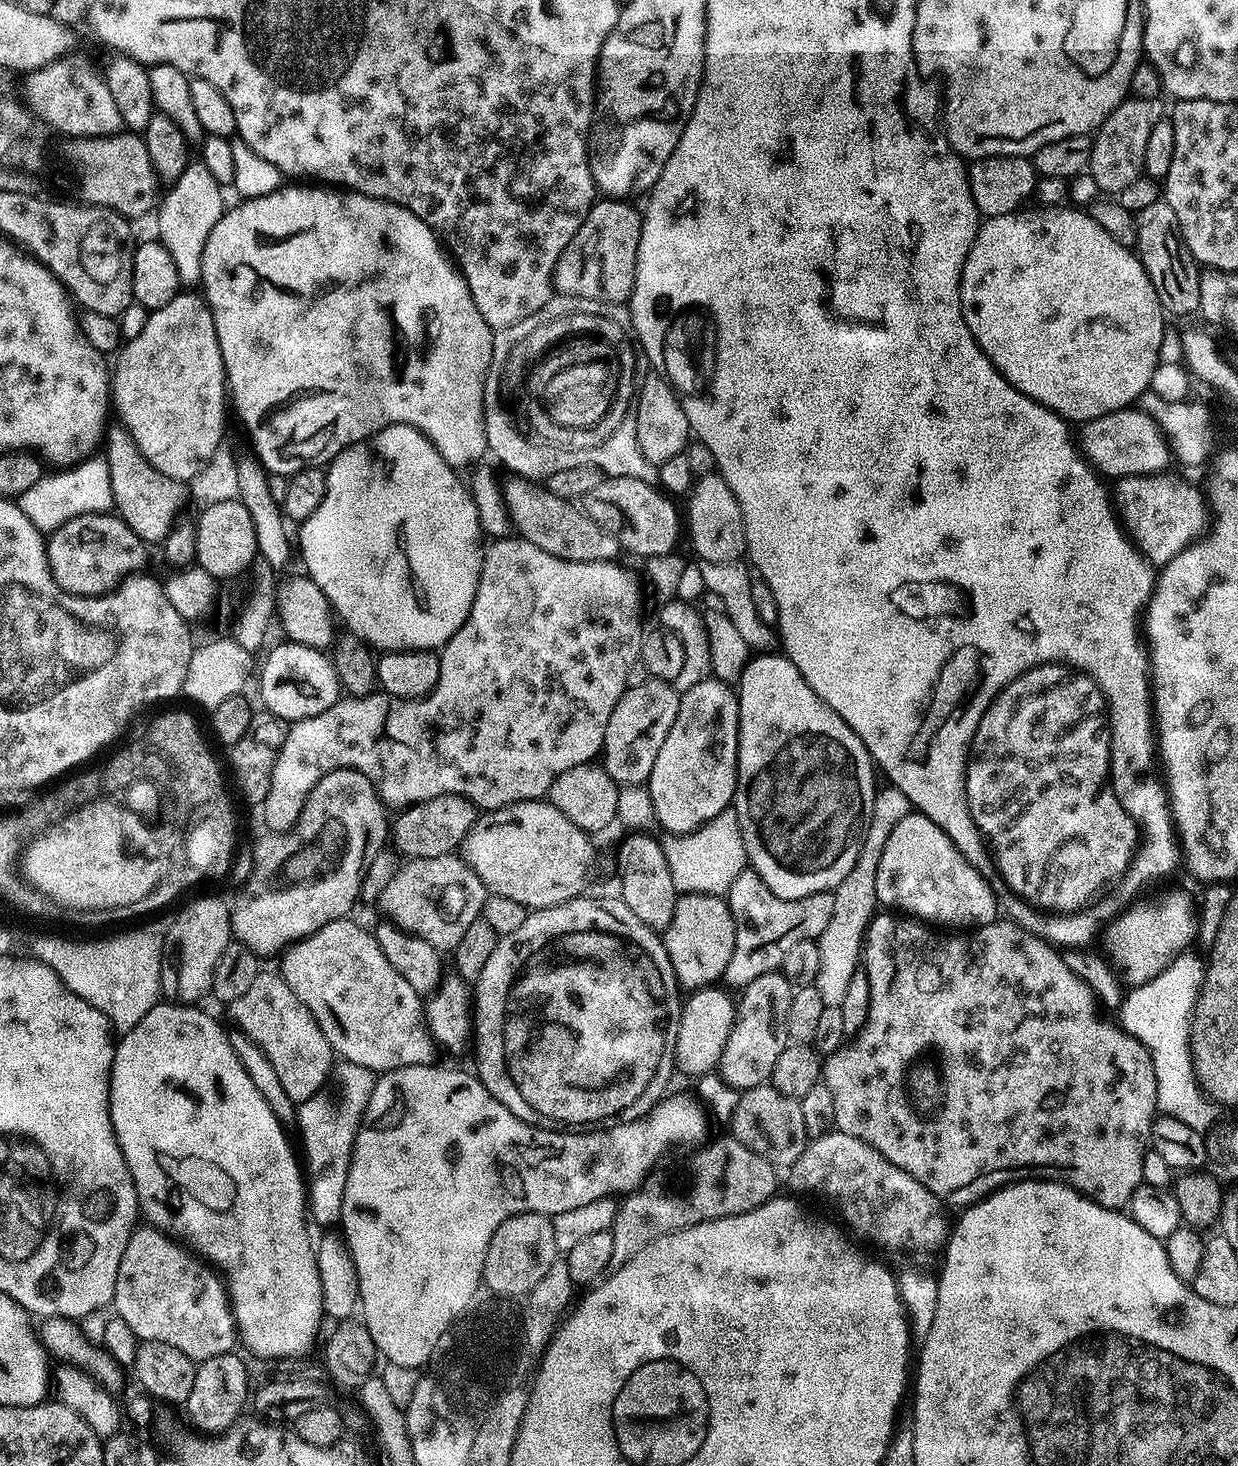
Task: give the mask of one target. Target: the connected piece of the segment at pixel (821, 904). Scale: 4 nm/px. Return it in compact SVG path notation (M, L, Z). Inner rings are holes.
M750 866L734 878L726 893L728 908L734 918L734 954L726 966L722 980L729 989L742 990L762 974L775 972L783 965L786 954L803 940L816 940L834 914L834 895L831 891L819 892L806 898L791 900L778 898L766 882Z

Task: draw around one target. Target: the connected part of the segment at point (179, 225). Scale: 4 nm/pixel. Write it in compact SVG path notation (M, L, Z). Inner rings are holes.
M203 162L189 163L171 188L158 210L158 238L174 258L181 283L186 286L197 285L201 278L201 256L206 240L226 206L222 198L223 189Z

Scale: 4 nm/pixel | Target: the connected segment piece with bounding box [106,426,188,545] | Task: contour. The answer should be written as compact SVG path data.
M122 426L115 427L109 427L106 432L106 459L115 515L124 520L140 540L149 545L159 545L172 531L177 523L176 515L183 510L188 500L185 481L175 480L154 470L154 466L150 466L150 462L146 462L144 455L134 446L128 432Z

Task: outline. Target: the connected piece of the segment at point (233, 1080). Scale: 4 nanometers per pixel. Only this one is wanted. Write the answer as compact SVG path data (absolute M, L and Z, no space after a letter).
M158 1002L150 1010L150 1014L146 1014L146 1018L142 1018L142 1022L134 1026L134 1030L119 1037L115 1050L108 1105L116 1141L122 1150L122 1158L126 1158L126 1166L134 1182L139 1215L143 1219L145 1216L148 1219L145 1221L151 1227L165 1232L173 1240L187 1246L219 1273L226 1285L232 1319L236 1323L239 1339L254 1355L265 1356L268 1360L284 1360L287 1356L300 1356L303 1352L310 1351L316 1335L320 1332L320 1323L325 1323L326 1317L314 1240L308 1237L310 1216L306 1211L306 1176L302 1171L302 1164L300 1166L296 1161L296 1156L288 1145L288 1136L284 1133L287 1132L285 1125L281 1124L274 1110L266 1106L266 1098L258 1094L258 1086L250 1082L246 1066L242 1066L238 1054L234 1054L234 1046L230 1046L226 1028L210 1013L203 1012L200 1006Z

